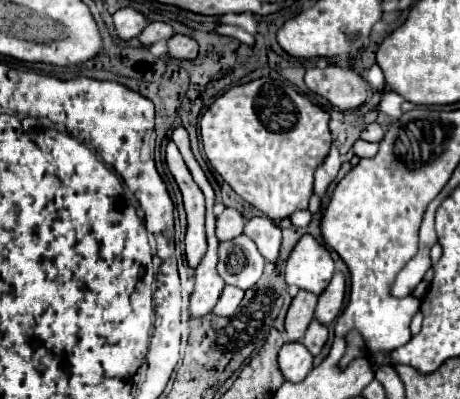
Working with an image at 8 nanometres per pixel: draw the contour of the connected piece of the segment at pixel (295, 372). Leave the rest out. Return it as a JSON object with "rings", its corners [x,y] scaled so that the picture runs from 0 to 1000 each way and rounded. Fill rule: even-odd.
{"rings":[[[622,860],[604,885],[604,920],[622,955],[652,960],[678,925],[678,890],[657,860]]]}

